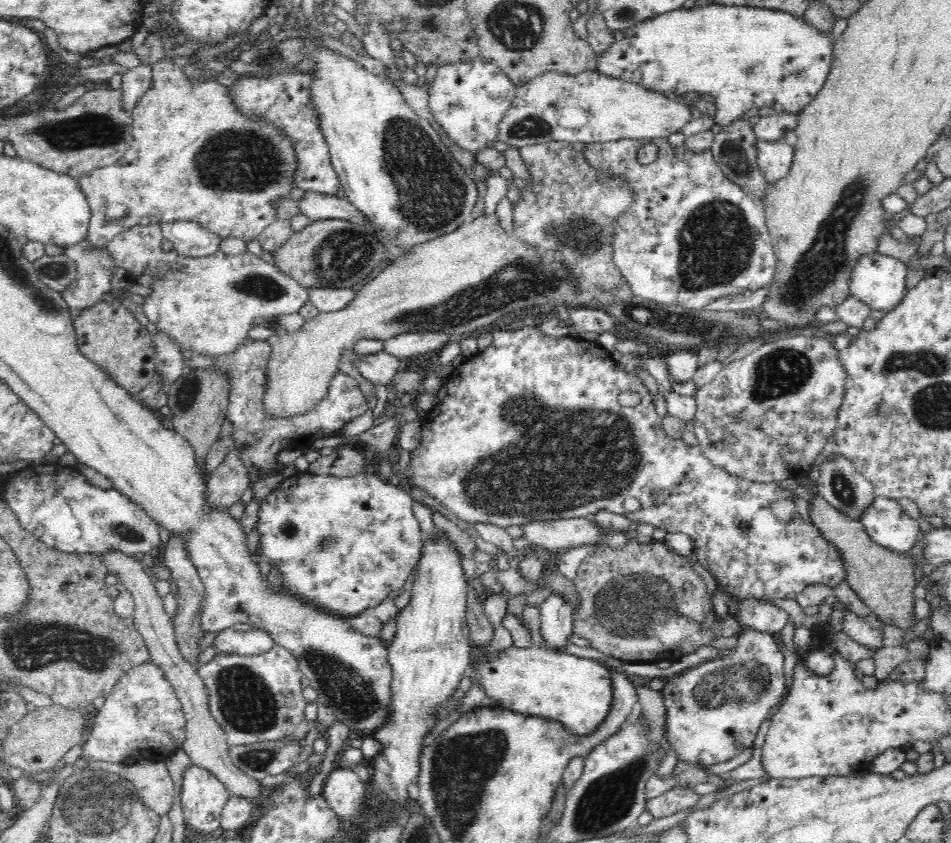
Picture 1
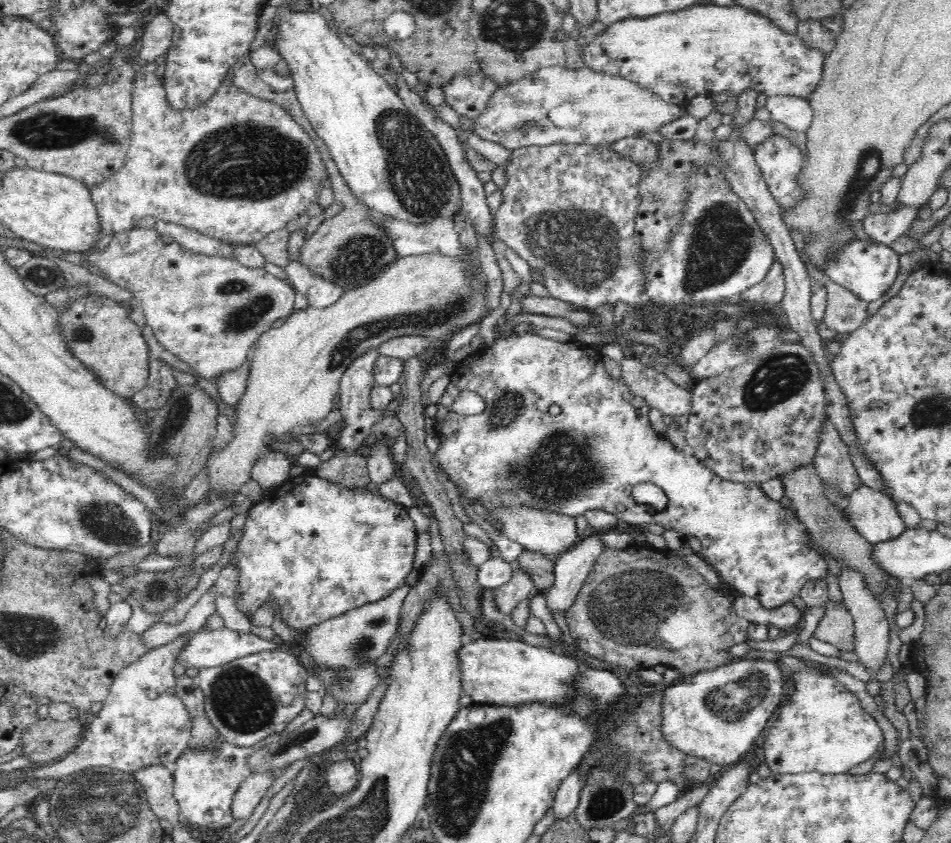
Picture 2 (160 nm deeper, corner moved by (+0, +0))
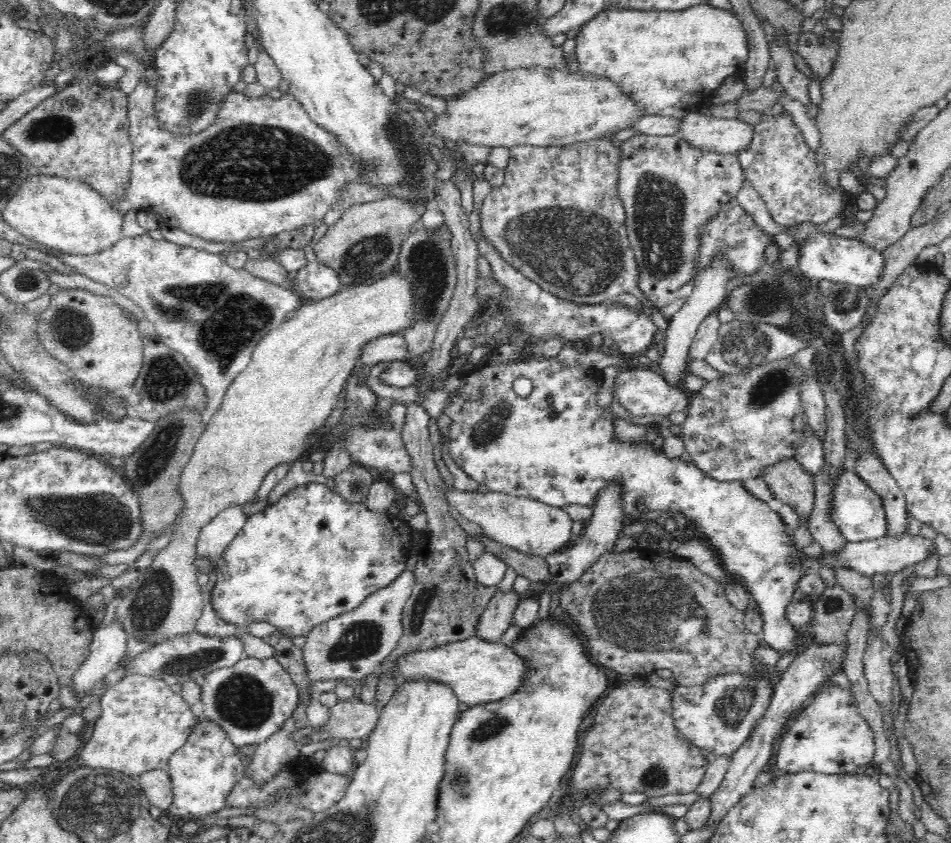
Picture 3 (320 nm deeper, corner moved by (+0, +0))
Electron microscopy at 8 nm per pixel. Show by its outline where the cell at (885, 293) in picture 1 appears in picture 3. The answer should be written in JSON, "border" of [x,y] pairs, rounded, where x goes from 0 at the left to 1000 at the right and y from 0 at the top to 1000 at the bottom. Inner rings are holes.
{"border":[[[843,263],[826,274],[837,288],[841,288],[841,320],[845,333],[872,332],[874,338],[895,337],[913,348],[925,337],[932,307],[925,295],[904,284],[874,280],[852,263]]]}

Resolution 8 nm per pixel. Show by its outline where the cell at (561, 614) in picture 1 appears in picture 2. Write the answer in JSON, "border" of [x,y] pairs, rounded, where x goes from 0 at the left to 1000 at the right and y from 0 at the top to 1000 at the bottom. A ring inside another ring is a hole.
{"border":[[[618,630],[609,644],[590,656],[584,667],[584,693],[573,707],[578,728],[593,730],[603,719],[634,652],[631,632]]]}

